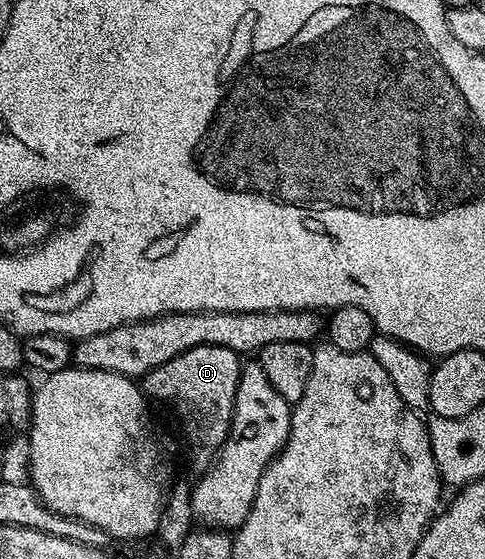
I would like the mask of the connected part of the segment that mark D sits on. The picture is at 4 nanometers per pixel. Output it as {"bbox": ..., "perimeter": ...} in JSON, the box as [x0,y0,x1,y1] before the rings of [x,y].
{"bbox":[143,346,242,458],"perimeter":[[[196,346],[171,360],[167,360],[159,368],[155,368],[150,374],[144,375],[143,389],[154,403],[166,402],[177,413],[181,421],[181,430],[193,449],[193,454],[201,458],[204,454],[216,455],[229,434],[233,409],[235,408],[235,392],[241,375],[242,359],[231,348],[222,346]]]}

